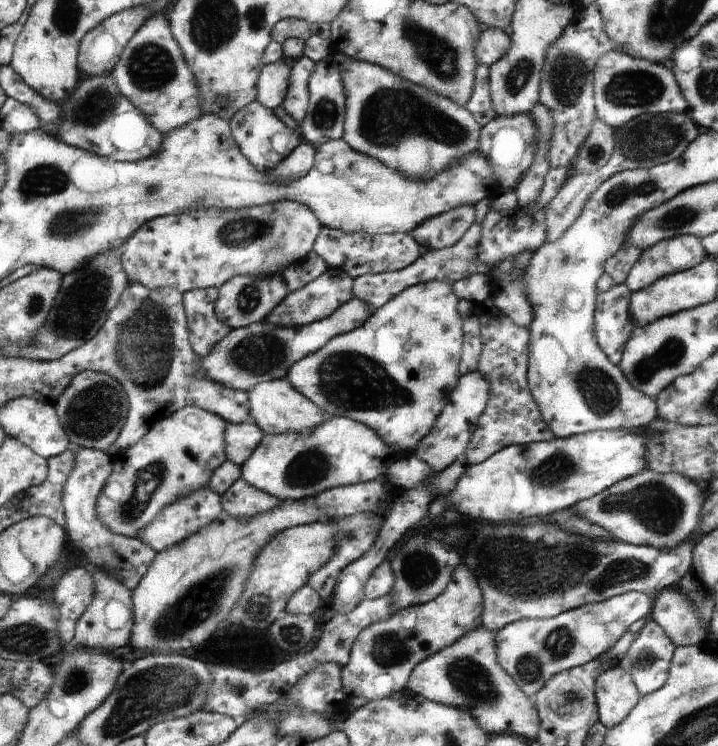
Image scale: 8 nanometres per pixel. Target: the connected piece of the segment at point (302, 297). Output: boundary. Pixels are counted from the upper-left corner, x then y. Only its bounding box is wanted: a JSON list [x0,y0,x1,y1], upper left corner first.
[266,268,355,327]

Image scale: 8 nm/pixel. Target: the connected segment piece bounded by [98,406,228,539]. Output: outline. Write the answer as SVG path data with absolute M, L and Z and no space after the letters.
M186 406L172 413L172 418L164 418L164 422L160 422L160 426L156 426L156 430L148 434L148 438L144 436L136 446L111 454L114 472L108 477L98 500L99 517L103 519L108 530L114 534L138 539L140 533L168 508L168 504L175 505L176 502L182 501L180 496L192 496L192 490L196 492L208 485L214 471L228 458L227 425L228 421L215 411Z

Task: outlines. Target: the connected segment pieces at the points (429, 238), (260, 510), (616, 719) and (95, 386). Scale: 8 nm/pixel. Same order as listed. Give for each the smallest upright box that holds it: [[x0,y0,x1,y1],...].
[[409,206,478,251],[222,477,282,518],[595,666,642,728],[55,370,128,453]]

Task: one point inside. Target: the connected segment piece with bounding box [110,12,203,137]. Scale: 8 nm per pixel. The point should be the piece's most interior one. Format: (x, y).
(152, 72)

